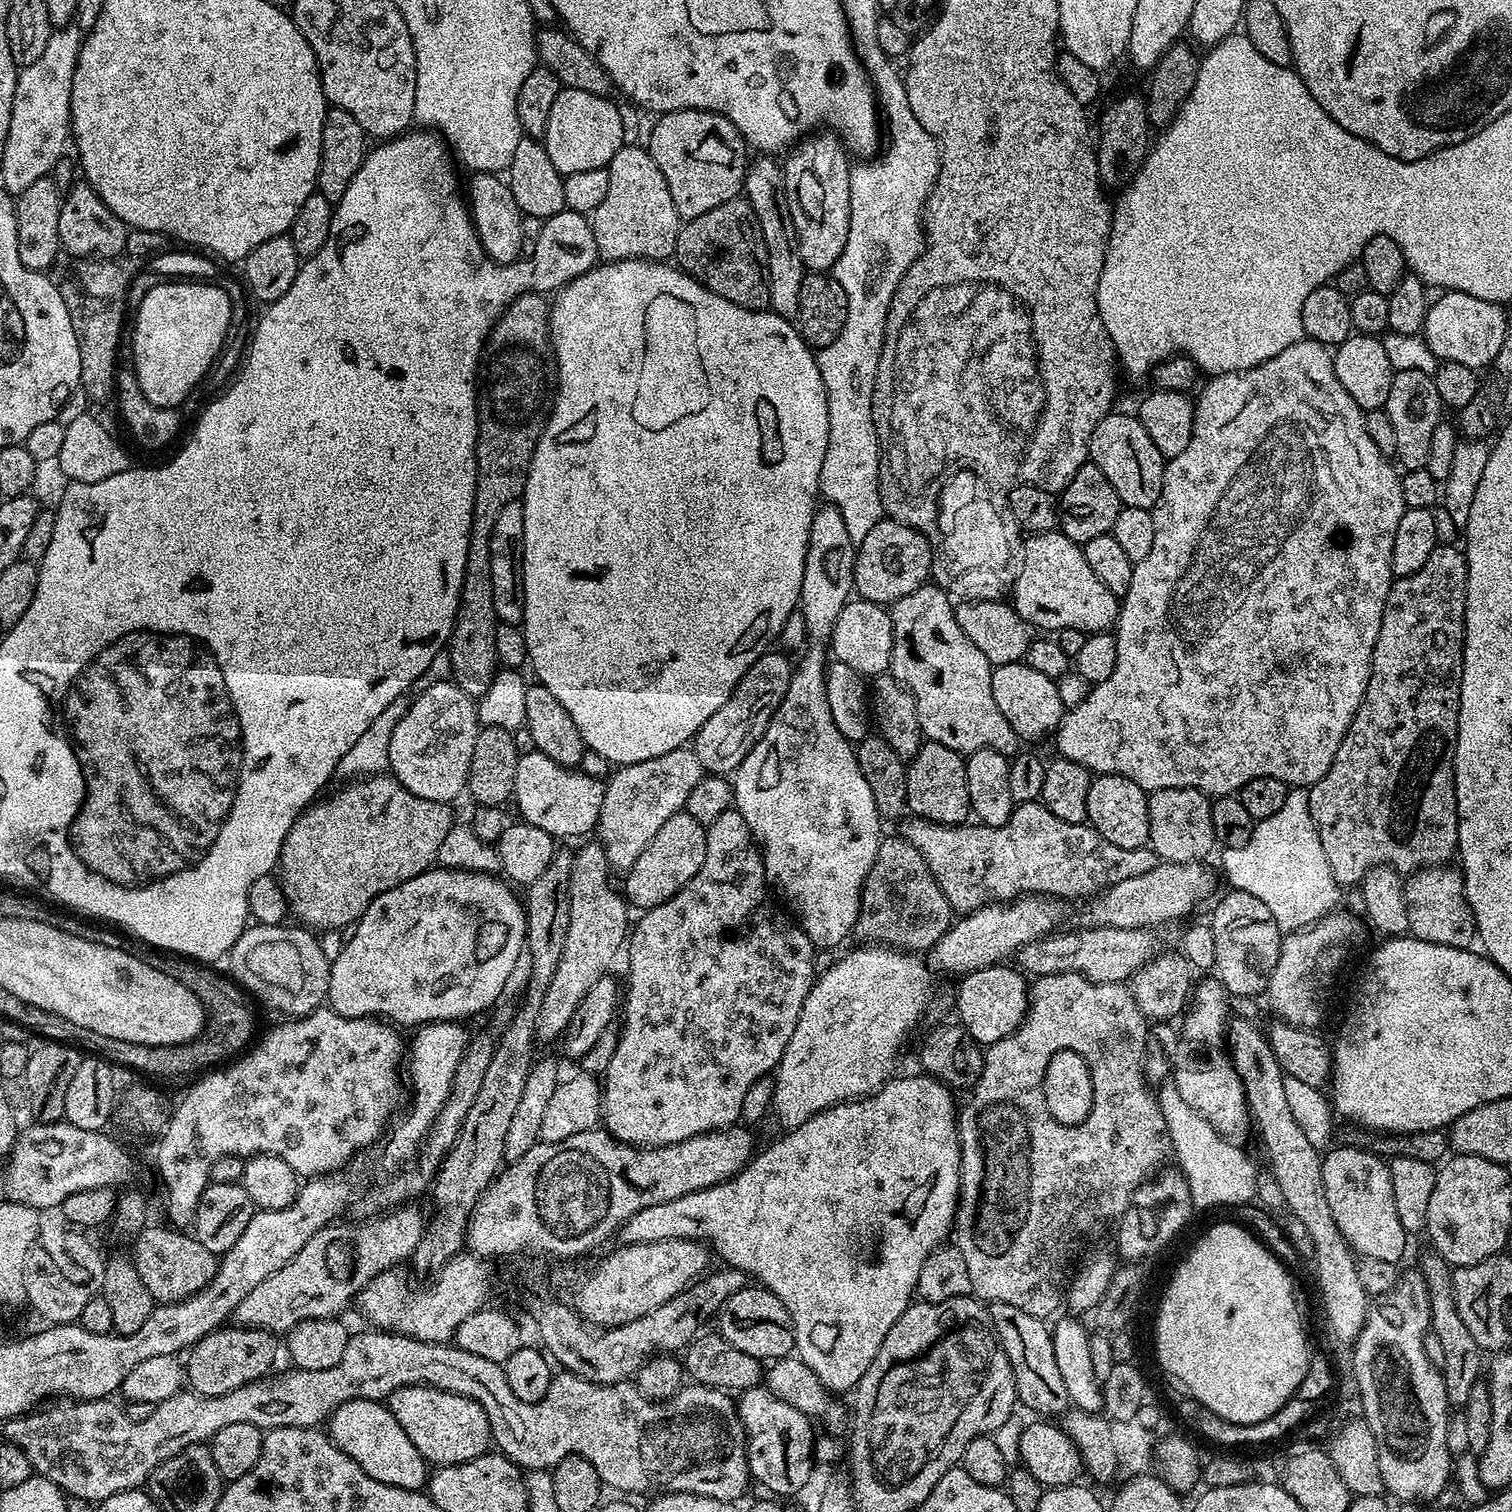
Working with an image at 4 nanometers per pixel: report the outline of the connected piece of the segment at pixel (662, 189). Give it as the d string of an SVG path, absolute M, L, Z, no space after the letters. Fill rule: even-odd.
M628 142L614 154L607 169L610 187L606 198L590 214L599 259L667 261L676 251L682 221L674 210L674 198L670 198L670 186L666 186L658 162L650 158L647 147L635 148Z

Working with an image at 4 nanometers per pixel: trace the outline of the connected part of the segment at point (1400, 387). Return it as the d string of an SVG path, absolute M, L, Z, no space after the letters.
M1402 370L1395 373L1390 382L1390 394L1386 398L1382 411L1387 414L1394 426L1398 445L1395 459L1398 464L1400 460L1399 467L1407 471L1426 468L1434 428L1438 426L1446 412L1442 398L1438 398L1435 379L1422 374L1422 370Z

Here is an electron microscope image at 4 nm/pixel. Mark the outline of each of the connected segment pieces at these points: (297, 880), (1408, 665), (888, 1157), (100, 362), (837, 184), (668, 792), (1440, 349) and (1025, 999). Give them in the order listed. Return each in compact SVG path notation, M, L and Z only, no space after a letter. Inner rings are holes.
M379 774L373 775L371 778L360 778L355 782L345 783L343 786L345 788L338 789L333 796L325 795L323 798L317 799L296 819L290 834L286 834L286 842L280 851L278 879L281 890L284 892L287 900L287 911L292 916L293 914L296 915L300 919L297 921L301 925L307 926L312 930L317 930L316 928L320 928L319 930L344 930L347 924L347 928L355 925L367 907L384 891L394 890L394 886L398 886L402 882L406 882L410 878L428 871L429 868L436 864L438 846L442 846L442 841L446 839L446 834L450 834L454 823L452 812L448 809L451 807L447 803L434 802L430 798L418 798L418 794L410 794L410 790L403 788L397 782L395 776L391 774Z
M1444 543L1432 551L1430 558L1426 558L1422 570L1409 576L1393 579L1382 614L1382 626L1378 630L1378 642L1374 646L1370 682L1358 706L1358 714L1354 714L1354 722L1350 722L1350 730L1346 730L1346 738L1342 738L1342 746L1338 746L1338 754L1334 754L1334 762L1330 762L1328 773L1319 782L1308 788L1310 814L1322 838L1322 850L1326 850L1330 870L1334 870L1334 878L1342 886L1359 885L1371 868L1387 866L1396 869L1401 874L1411 874L1421 868L1447 865L1451 861L1448 859L1451 856L1453 859L1457 855L1458 814L1456 813L1456 787L1454 786L1454 750L1458 738L1460 683L1464 669L1464 611L1466 610L1467 589L1468 563L1464 553L1459 547L1451 548L1450 545Z
M927 1074L919 1075L897 1075L870 1096L847 1100L844 1104L836 1104L833 1108L814 1114L814 1118L802 1122L802 1126L785 1131L784 1137L774 1141L765 1152L757 1151L737 1176L731 1176L723 1184L682 1194L682 1198L674 1198L658 1206L646 1206L646 1210L630 1214L628 1221L620 1227L619 1243L625 1245L649 1244L663 1240L698 1240L709 1245L715 1255L717 1252L727 1267L742 1270L750 1278L756 1279L757 1276L760 1279L757 1281L769 1292L774 1293L782 1302L782 1306L788 1308L796 1335L795 1355L806 1366L810 1366L814 1374L818 1374L822 1386L826 1386L829 1392L851 1393L862 1378L862 1374L866 1374L870 1362L874 1362L874 1354L878 1354L882 1338L886 1338L890 1326L894 1326L894 1322L898 1322L900 1315L908 1309L908 1305L913 1303L918 1274L933 1250L941 1247L947 1241L944 1240L947 1236L949 1239L954 1228L956 1206L960 1203L958 1104L952 1101L953 1093L947 1084L942 1084Z
M124 254L119 258L101 260L84 258L72 268L72 273L58 287L62 302L66 302L66 314L70 314L70 326L78 338L80 355L80 388L96 404L113 399L116 390L116 351L120 348L120 335L125 335L124 312L129 311L128 291L130 282L138 271L137 261Z
M820 130L815 134L805 135L799 142L791 145L784 158L782 167L786 198L802 262L808 272L831 273L838 258L842 258L842 250L846 250L846 234L850 234L852 169L849 153L835 135Z
M691 747L675 748L670 754L658 754L658 758L646 758L646 762L634 762L617 767L609 775L604 786L604 797L602 798L602 814L598 825L598 843L604 848L604 853L609 865L617 873L627 873L629 868L638 862L638 854L650 846L650 838L674 818L674 814L684 811L686 798L690 798L690 790L698 786L698 782L705 776L702 762L698 762L698 754L692 752Z
M1441 291L1440 296L1428 305L1428 313L1424 319L1423 337L1426 346L1436 355L1437 361L1462 362L1462 366L1470 366L1473 370L1481 370L1495 361L1498 350L1502 350L1502 342L1506 338L1506 326L1510 316L1504 313L1505 309L1494 302L1482 302L1482 298L1462 296L1459 292Z
M1003 963L989 964L959 977L960 985L956 988L956 1012L960 1015L958 1020L981 1046L1006 1038L1015 1028L1020 1027L1028 1012L1030 984L1025 973L1015 967L1004 967L1008 966Z

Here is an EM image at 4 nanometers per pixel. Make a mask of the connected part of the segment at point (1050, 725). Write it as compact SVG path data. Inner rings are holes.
M1023 662L1018 664L998 664L993 667L990 678L990 690L994 690L994 702L1002 710L1002 718L1010 722L1017 741L1044 740L1053 735L1064 721L1066 705L1058 698L1058 686L1055 680L1030 670Z

